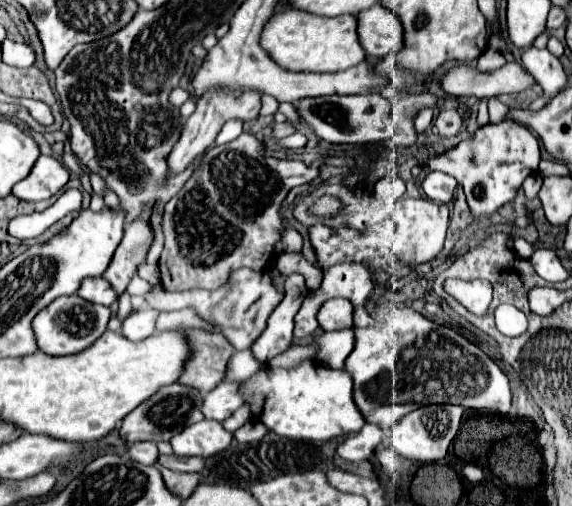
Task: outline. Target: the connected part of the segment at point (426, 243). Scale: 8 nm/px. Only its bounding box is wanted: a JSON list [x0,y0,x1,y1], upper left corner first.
[309,199,449,269]

